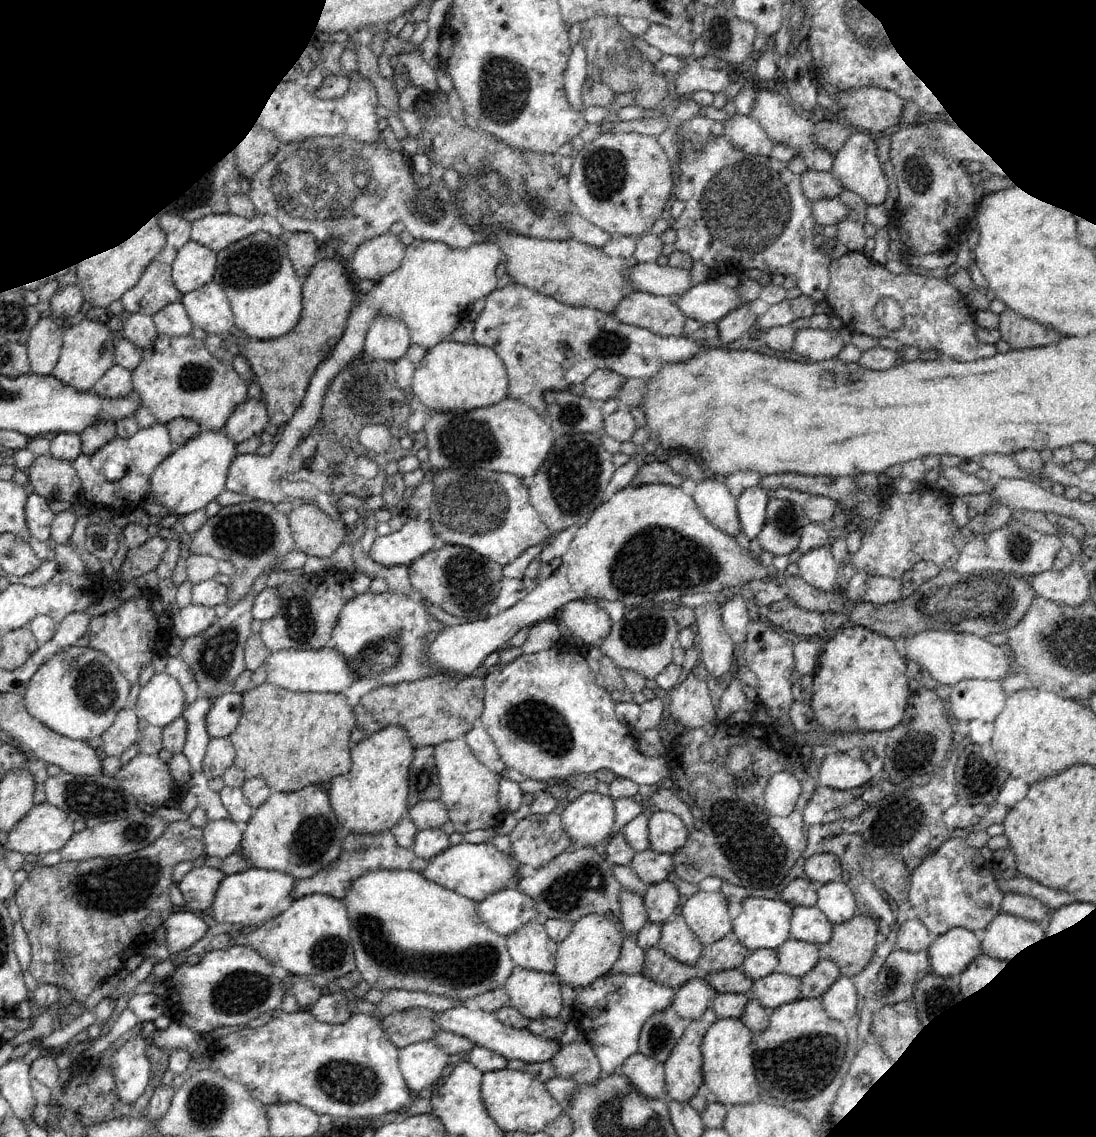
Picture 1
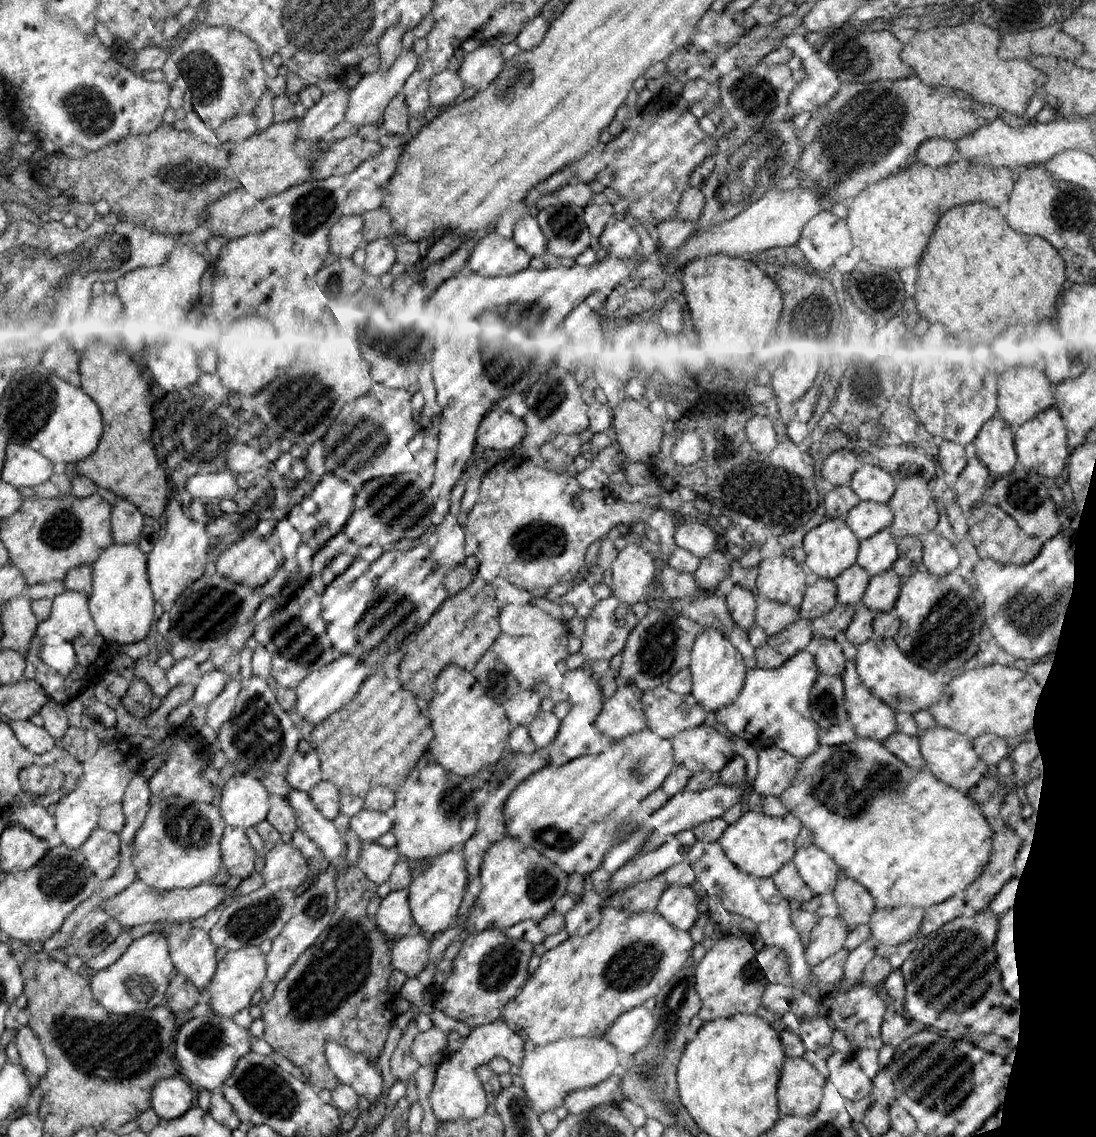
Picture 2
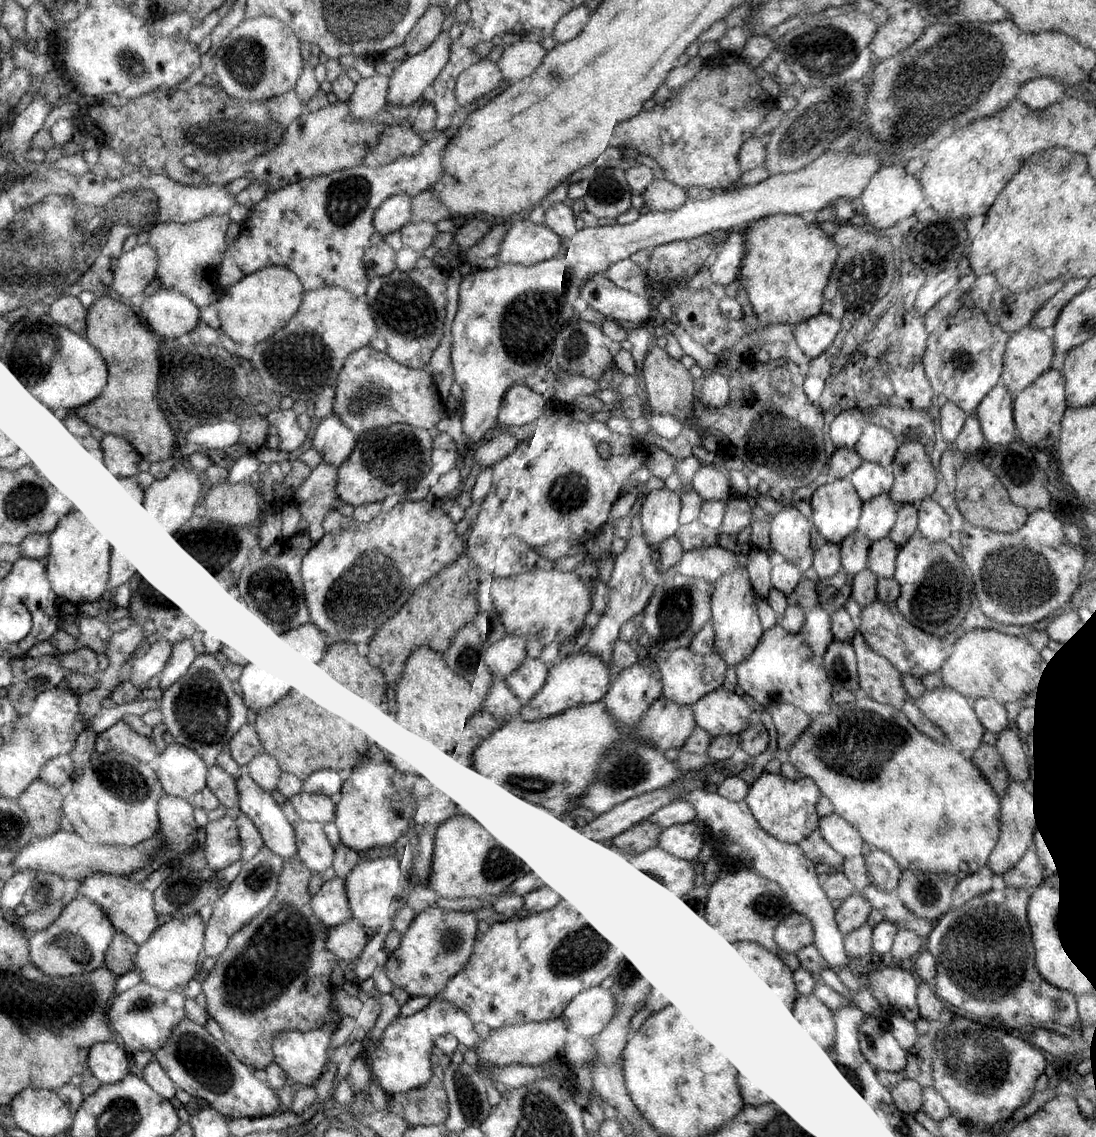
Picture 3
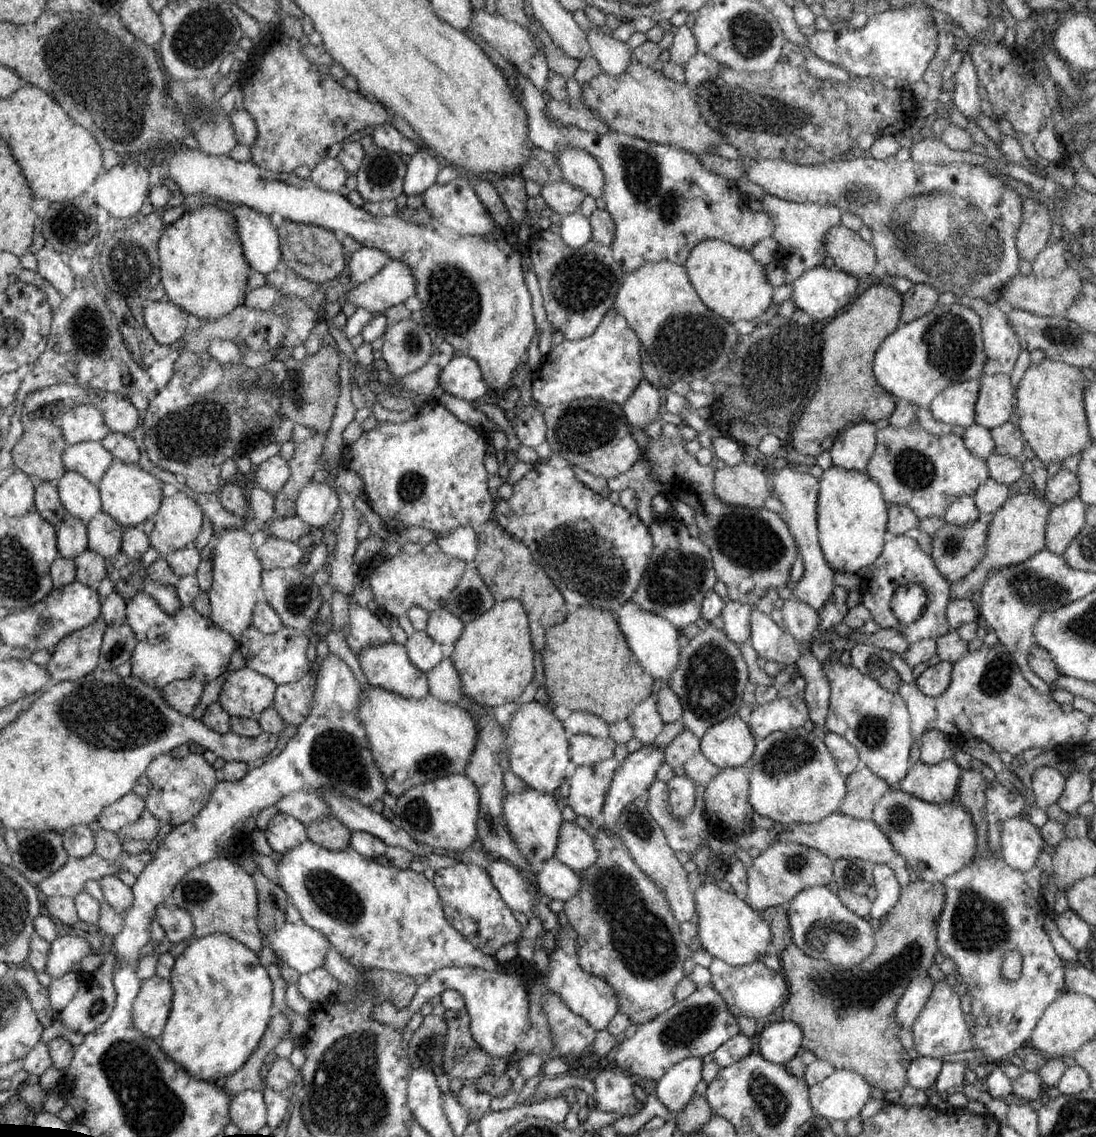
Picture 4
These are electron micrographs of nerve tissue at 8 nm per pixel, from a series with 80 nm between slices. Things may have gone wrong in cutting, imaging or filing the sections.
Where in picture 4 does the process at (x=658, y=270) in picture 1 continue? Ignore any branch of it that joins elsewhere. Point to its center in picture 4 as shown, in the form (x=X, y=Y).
(x=613, y=57)

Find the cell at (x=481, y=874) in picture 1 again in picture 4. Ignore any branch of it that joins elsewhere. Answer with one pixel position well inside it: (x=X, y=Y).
(x=386, y=666)

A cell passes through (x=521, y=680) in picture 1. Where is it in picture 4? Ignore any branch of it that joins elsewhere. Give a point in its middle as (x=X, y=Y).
(x=430, y=474)

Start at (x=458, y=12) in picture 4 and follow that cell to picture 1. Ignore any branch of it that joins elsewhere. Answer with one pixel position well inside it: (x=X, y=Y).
(x=814, y=346)

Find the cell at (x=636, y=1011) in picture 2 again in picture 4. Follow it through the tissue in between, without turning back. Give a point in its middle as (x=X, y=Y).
(x=297, y=946)

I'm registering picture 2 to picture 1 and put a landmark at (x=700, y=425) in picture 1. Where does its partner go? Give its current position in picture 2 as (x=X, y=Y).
(x=436, y=209)

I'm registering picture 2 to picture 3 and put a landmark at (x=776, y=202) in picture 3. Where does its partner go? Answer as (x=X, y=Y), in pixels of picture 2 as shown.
(x=721, y=244)

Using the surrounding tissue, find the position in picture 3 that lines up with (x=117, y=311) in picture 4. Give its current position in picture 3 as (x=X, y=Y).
(x=865, y=329)

